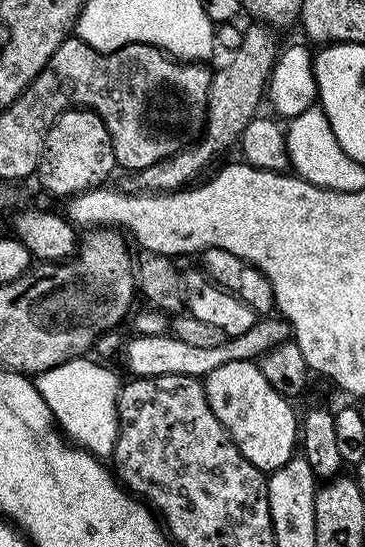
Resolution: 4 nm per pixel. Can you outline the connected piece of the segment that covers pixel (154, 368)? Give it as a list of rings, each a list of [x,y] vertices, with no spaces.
[[[263,316],[255,321],[249,332],[241,332],[241,336],[228,338],[214,348],[196,348],[193,344],[185,344],[185,340],[177,340],[175,335],[168,332],[149,336],[140,334],[132,337],[126,343],[128,375],[136,378],[152,378],[153,376],[189,376],[200,380],[206,379],[209,372],[221,368],[221,364],[230,362],[249,362],[257,360],[265,352],[277,348],[282,342],[292,337],[292,330],[287,319],[282,316]]]

